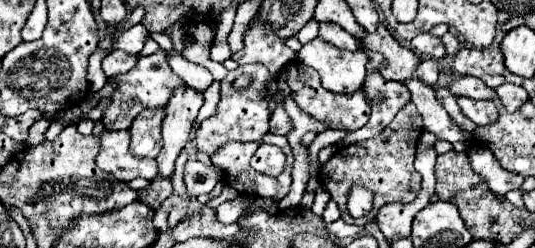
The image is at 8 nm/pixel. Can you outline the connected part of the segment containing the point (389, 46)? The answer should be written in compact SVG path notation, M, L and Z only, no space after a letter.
M383 23L377 25L375 33L365 31L365 37L359 39L359 43L365 49L371 49L371 51L377 51L383 55L379 73L389 81L411 79L419 65L419 57L411 49L399 45Z

